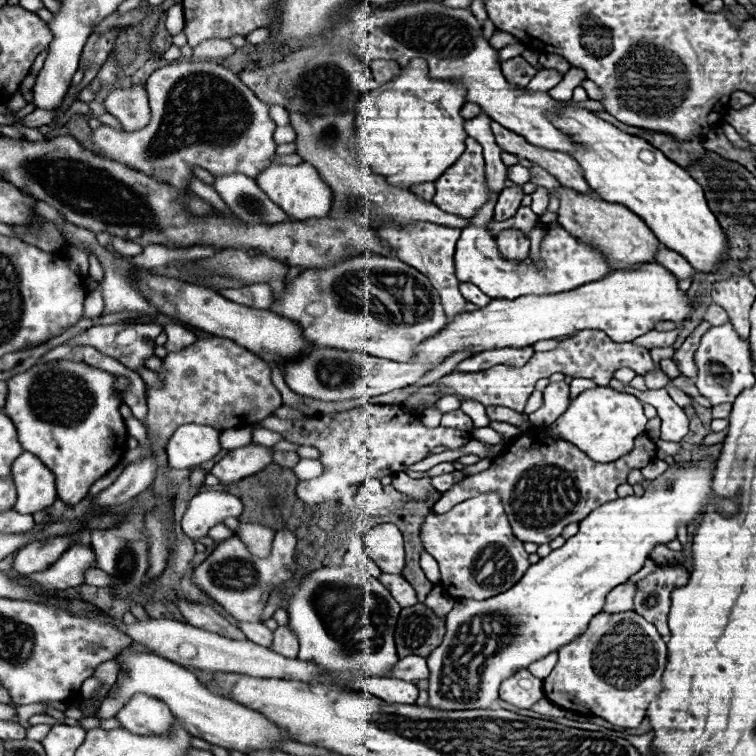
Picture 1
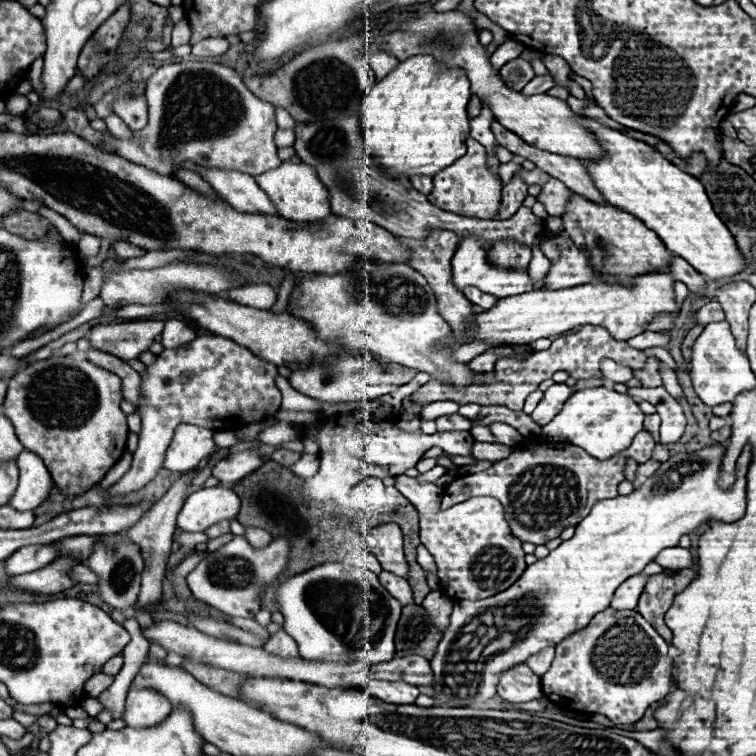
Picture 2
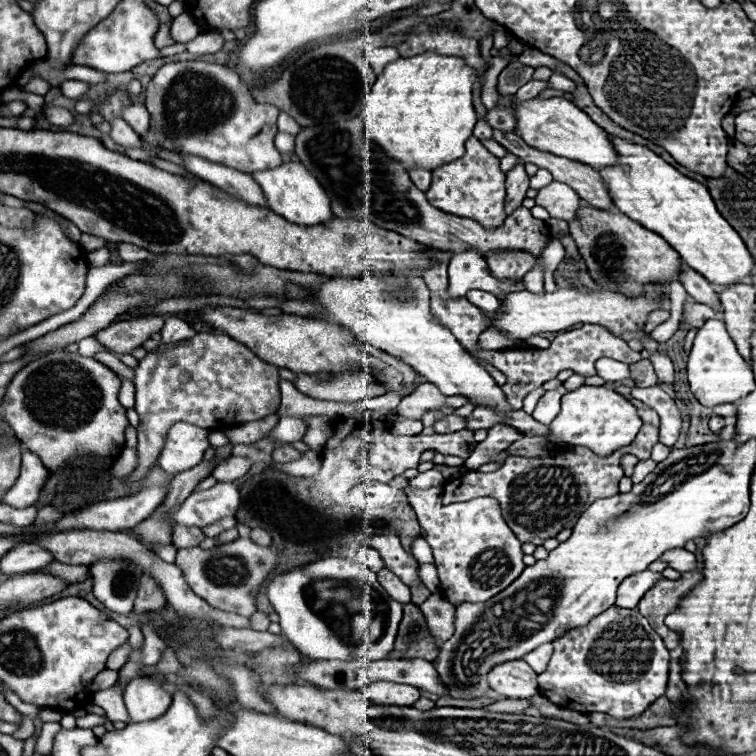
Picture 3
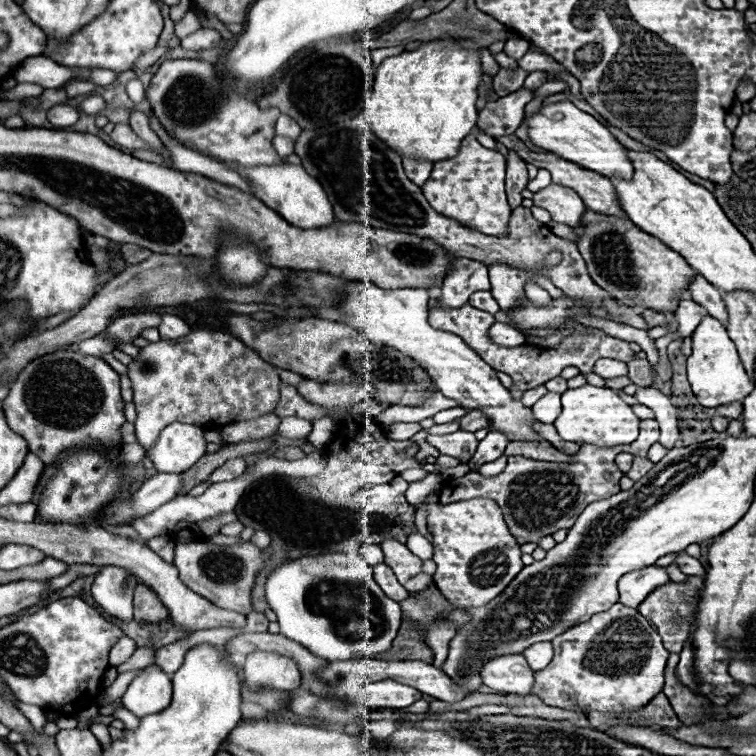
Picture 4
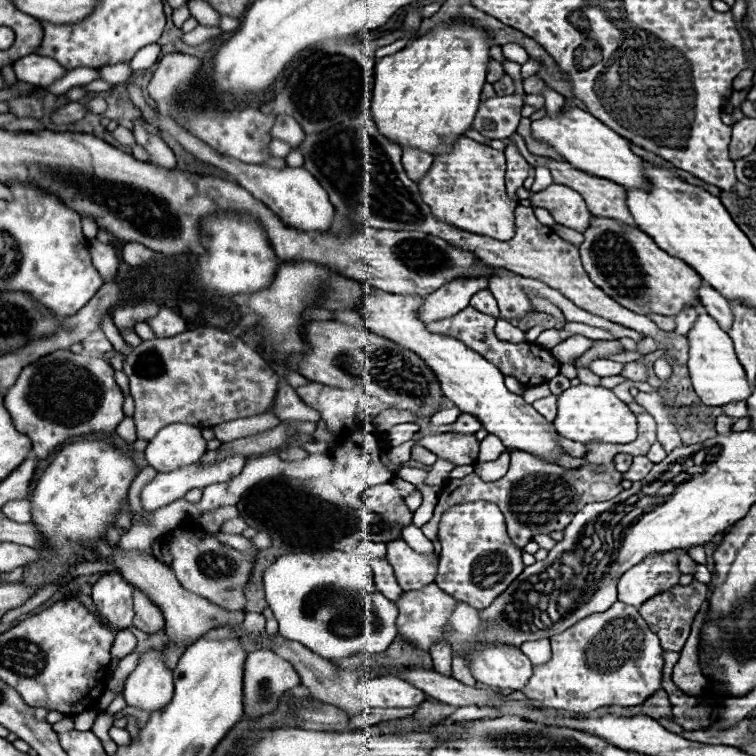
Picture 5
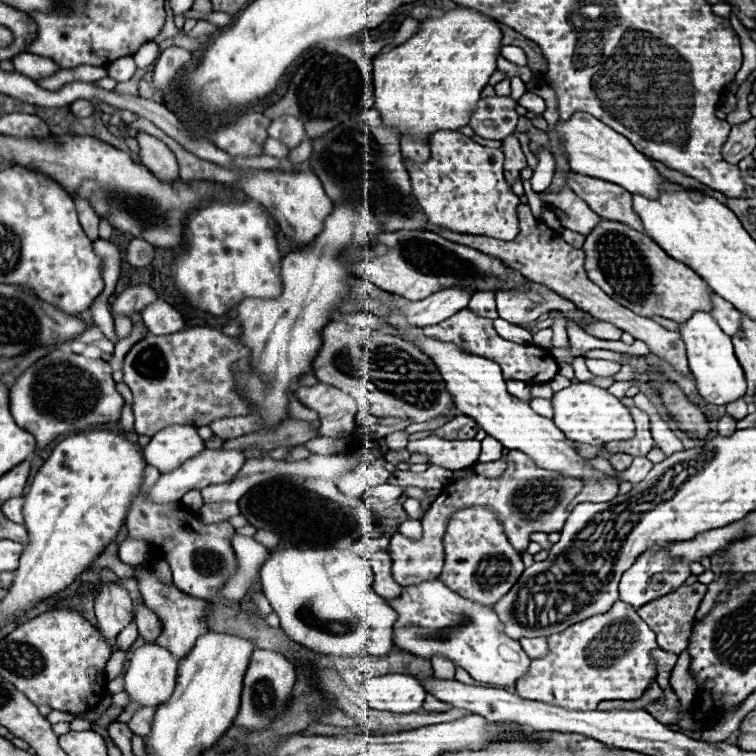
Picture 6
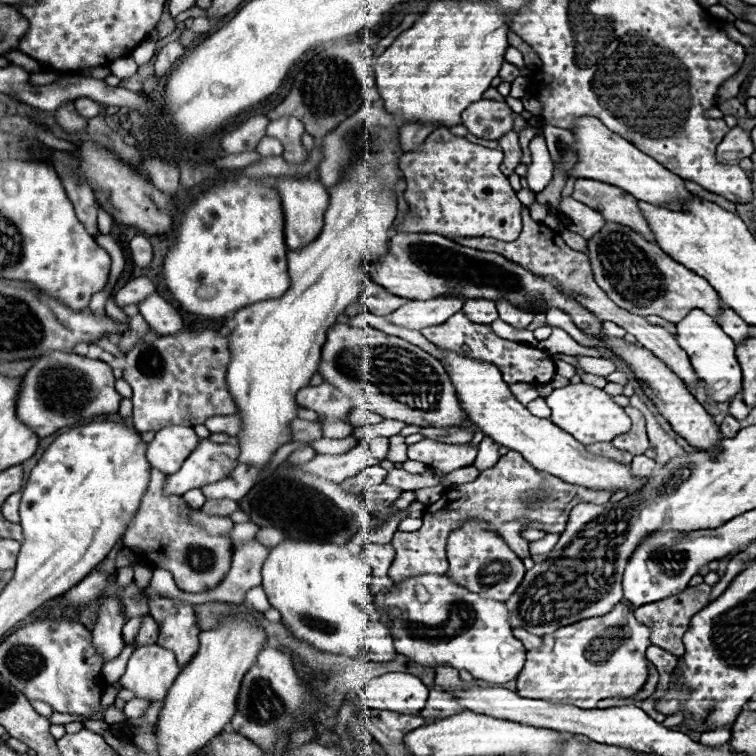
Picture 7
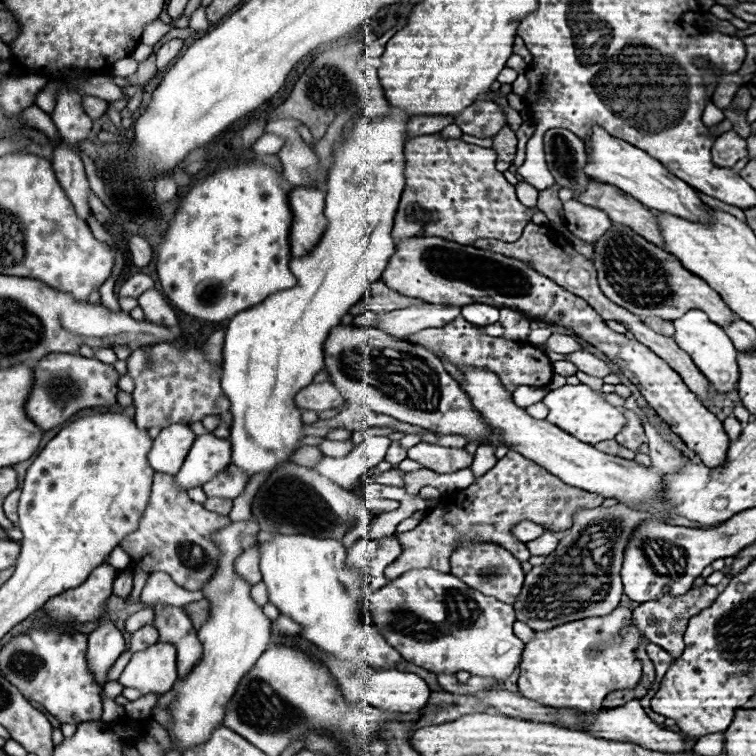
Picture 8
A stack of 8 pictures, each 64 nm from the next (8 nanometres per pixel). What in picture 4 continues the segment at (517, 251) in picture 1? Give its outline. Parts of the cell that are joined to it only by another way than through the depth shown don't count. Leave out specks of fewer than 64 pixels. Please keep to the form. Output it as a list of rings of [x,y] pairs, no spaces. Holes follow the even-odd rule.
[[[496,264],[490,268],[490,282],[492,282],[492,296],[500,304],[500,308],[506,312],[510,308],[518,306],[518,296],[524,292],[524,282],[528,278],[534,278],[532,270],[520,270],[508,264]]]

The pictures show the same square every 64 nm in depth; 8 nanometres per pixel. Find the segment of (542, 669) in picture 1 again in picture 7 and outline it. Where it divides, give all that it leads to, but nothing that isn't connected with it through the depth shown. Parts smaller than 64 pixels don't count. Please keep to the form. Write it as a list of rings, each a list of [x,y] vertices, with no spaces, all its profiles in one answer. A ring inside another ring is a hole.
[[[514,630],[514,636],[516,636],[516,638],[520,638],[520,640],[524,642],[524,646],[526,646],[528,650],[534,650],[534,648],[540,648],[540,642],[542,642],[542,638],[540,638],[540,636],[534,636],[534,634],[528,634],[526,630]]]

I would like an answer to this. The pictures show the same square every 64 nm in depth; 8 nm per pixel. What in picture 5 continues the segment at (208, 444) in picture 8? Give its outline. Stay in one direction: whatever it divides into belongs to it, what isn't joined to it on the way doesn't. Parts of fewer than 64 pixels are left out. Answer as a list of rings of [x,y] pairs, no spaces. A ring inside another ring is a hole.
[[[230,456],[222,462],[210,466],[190,464],[174,472],[158,472],[152,482],[142,490],[140,504],[144,510],[158,510],[178,498],[182,498],[192,488],[206,488],[208,484],[228,482],[242,472],[246,464],[244,456]]]

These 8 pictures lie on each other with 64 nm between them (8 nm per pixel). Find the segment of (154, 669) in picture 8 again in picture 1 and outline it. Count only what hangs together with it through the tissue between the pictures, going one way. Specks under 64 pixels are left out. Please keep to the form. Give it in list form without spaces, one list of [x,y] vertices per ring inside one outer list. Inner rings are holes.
[[[146,694],[134,696],[118,714],[120,726],[138,736],[162,736],[174,726],[174,716],[168,706]]]

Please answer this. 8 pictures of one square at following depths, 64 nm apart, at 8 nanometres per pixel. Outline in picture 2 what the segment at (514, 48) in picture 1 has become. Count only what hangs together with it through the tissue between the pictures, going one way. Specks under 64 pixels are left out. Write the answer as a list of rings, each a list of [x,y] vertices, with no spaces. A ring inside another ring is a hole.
[[[511,39],[506,43],[498,46],[496,51],[491,55],[490,62],[497,71],[509,61],[518,58],[524,50],[524,45]]]

